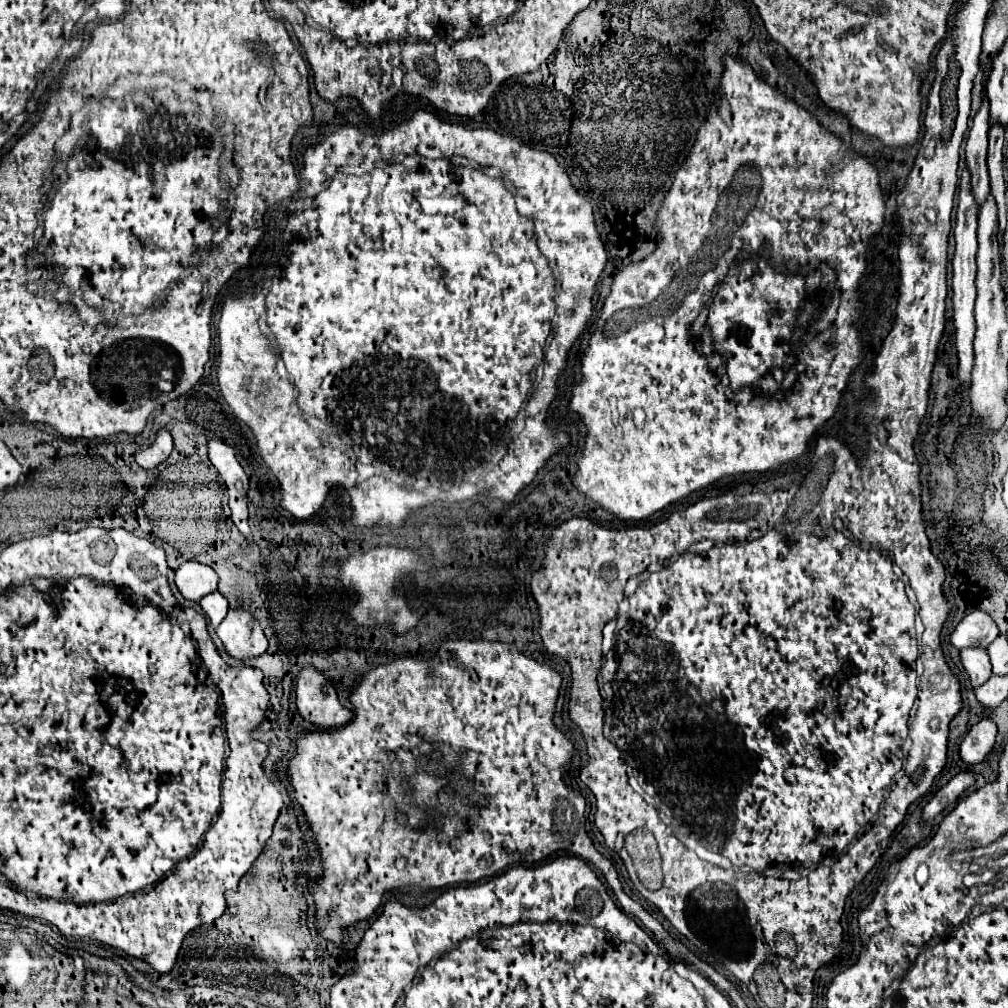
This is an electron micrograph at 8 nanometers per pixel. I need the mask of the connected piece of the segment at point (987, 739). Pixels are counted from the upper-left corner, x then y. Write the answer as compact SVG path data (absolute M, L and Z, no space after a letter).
M984 717L982 721L978 721L976 725L970 727L968 735L964 737L964 741L960 745L960 757L968 765L980 763L992 751L994 743L996 743L996 733L998 733L996 723L990 717Z

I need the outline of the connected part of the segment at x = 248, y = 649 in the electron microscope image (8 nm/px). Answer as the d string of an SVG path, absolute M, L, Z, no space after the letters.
M242 607L230 609L226 619L218 627L214 627L214 631L224 643L226 651L236 659L258 657L268 649L268 641L258 621Z

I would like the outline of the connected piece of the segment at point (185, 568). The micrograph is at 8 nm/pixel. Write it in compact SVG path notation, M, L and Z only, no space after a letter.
M186 561L176 571L176 587L188 601L200 601L204 595L216 589L218 577L216 571L198 561Z

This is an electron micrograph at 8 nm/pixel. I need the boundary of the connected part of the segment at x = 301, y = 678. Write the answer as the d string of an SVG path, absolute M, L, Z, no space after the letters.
M312 665L298 675L296 707L306 721L318 727L342 727L352 719L352 711L340 705L334 687Z

